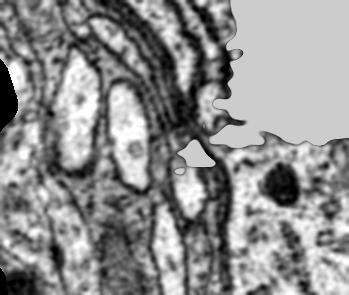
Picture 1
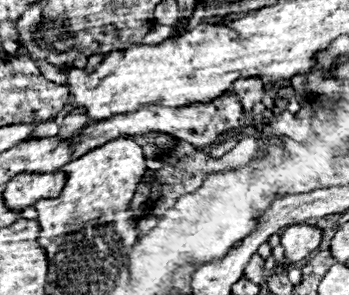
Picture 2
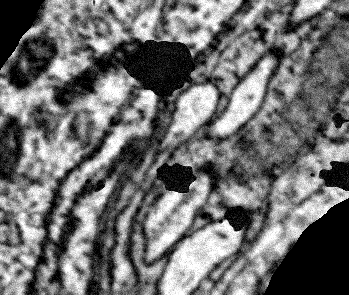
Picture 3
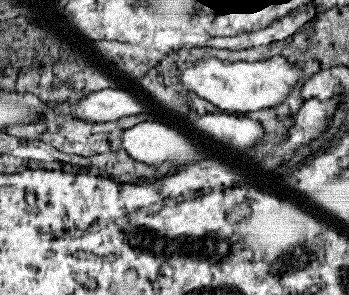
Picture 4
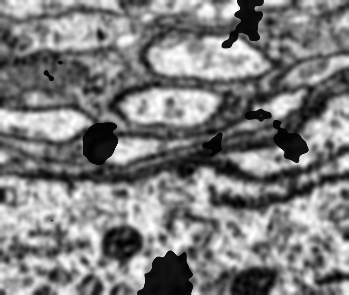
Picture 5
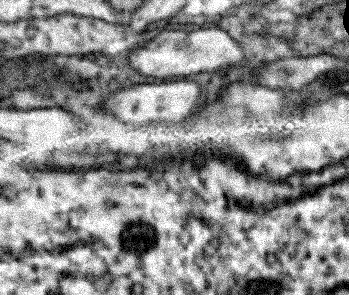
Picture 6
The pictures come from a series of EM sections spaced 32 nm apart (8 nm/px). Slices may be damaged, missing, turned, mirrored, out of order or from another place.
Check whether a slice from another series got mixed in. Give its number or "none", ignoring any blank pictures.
2

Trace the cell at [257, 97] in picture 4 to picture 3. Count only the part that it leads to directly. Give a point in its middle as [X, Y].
[191, 259]

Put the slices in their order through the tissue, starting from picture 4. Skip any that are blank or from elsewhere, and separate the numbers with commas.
4, 3, 1, 5, 6

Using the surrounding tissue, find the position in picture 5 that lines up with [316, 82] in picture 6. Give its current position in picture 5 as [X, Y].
[331, 78]

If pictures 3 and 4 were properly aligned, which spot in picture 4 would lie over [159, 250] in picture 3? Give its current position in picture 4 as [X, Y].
[243, 126]

